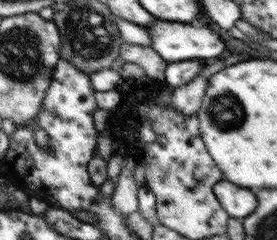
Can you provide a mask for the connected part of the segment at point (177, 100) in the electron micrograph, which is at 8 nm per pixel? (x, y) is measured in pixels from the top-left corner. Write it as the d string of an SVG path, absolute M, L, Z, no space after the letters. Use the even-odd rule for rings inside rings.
M198 75L191 79L191 82L183 86L177 86L172 91L172 104L175 111L181 112L181 115L189 117L196 115L201 108L203 97L208 85L208 79Z

